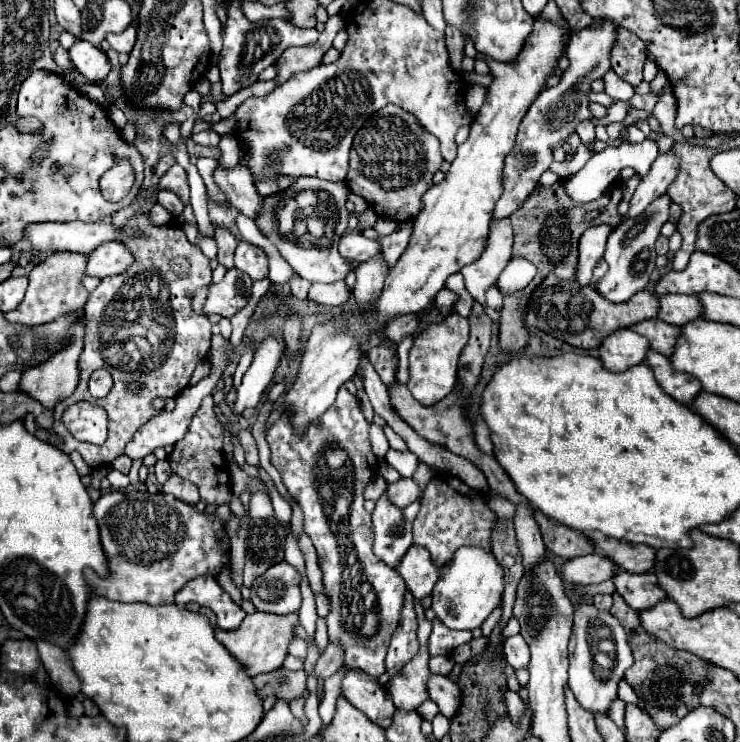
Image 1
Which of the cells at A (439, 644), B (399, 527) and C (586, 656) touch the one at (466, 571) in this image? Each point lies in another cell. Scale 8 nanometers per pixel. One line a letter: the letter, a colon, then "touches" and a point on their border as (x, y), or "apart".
A: touches (449, 627)
B: apart
C: apart

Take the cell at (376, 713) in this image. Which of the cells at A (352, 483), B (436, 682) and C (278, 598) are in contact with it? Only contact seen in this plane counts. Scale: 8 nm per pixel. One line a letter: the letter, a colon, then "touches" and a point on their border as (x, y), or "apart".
A: touches (361, 669)
B: apart
C: apart

